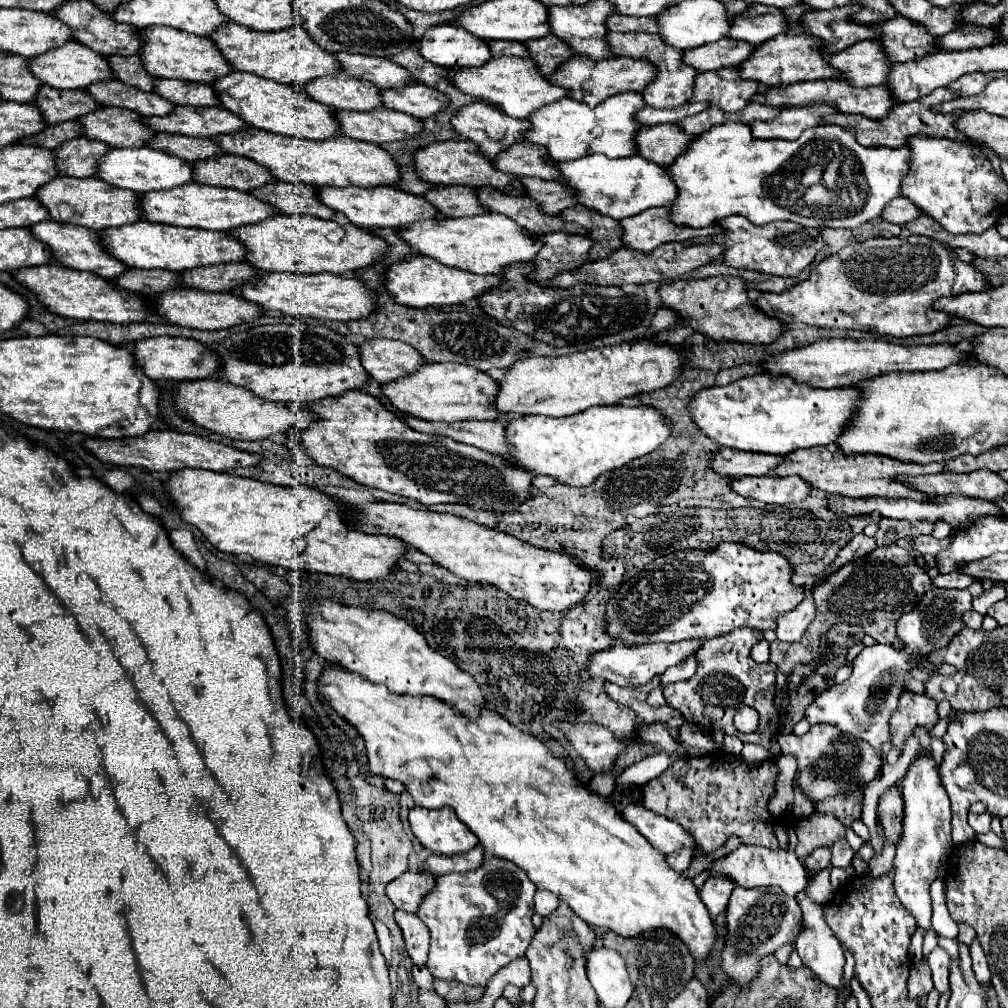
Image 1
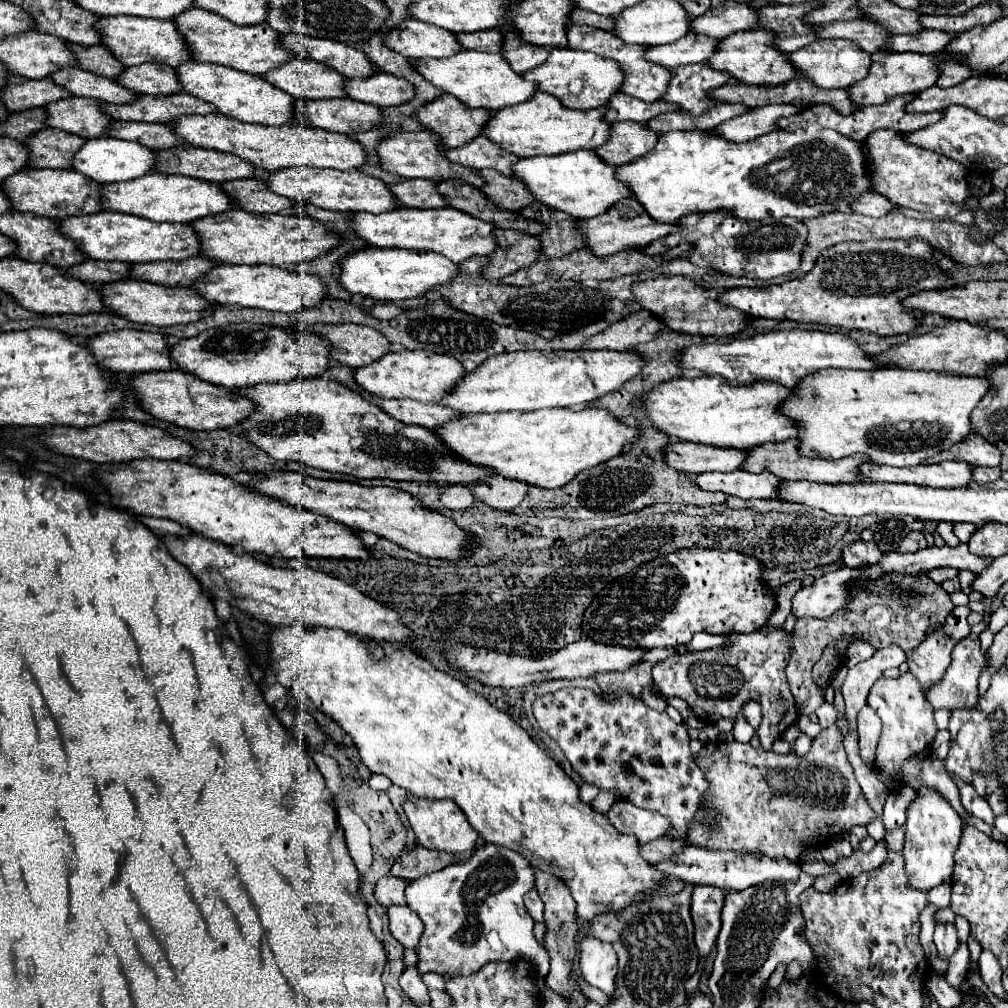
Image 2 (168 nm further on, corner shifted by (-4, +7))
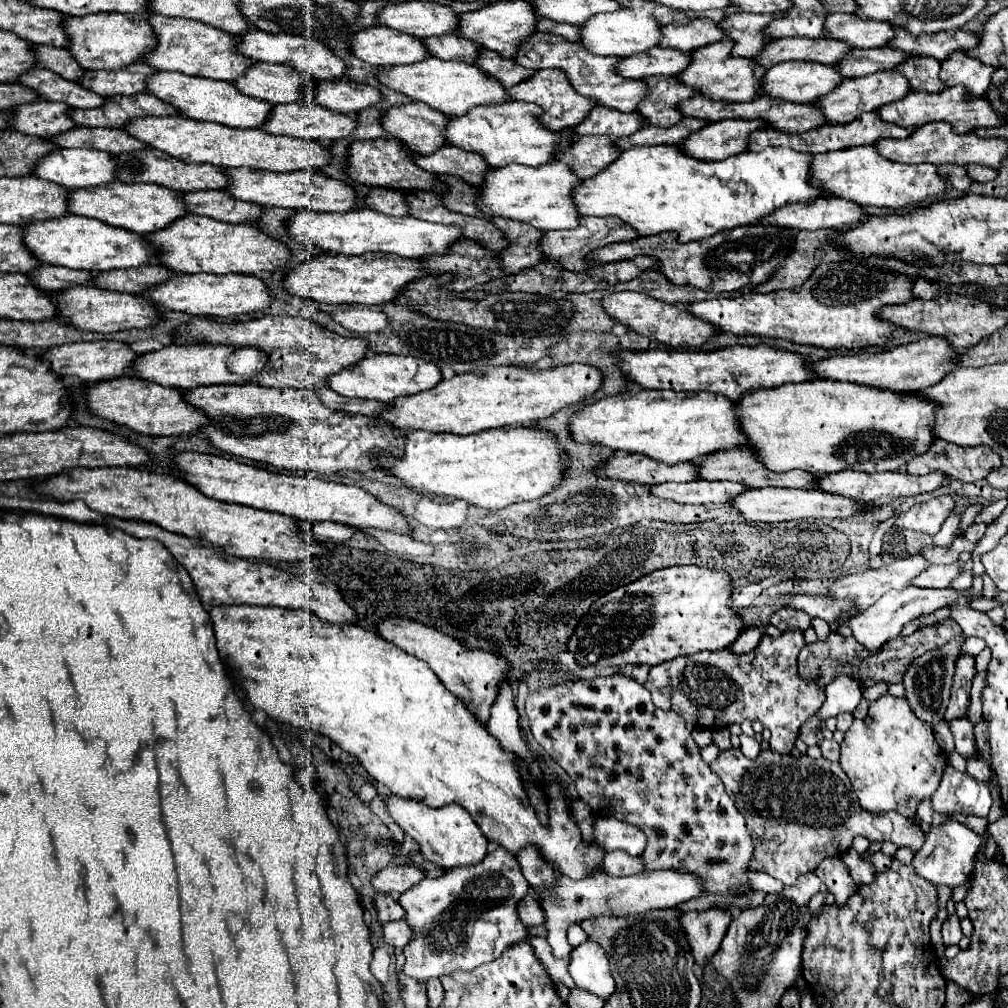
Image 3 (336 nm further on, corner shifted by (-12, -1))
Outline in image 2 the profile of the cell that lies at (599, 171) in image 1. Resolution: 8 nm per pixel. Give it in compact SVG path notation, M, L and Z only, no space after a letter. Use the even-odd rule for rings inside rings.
M574 151L560 155L526 157L514 165L514 177L528 185L528 191L536 201L574 215L576 219L590 219L608 211L616 201L630 199L630 191L616 177L616 165L608 165L596 151Z

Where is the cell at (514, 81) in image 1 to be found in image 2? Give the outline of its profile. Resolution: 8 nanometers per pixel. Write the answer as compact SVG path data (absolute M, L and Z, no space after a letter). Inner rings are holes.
M464 51L452 57L444 57L444 59L432 59L432 57L424 57L414 61L414 67L438 89L442 89L444 93L454 95L456 99L460 99L462 103L466 103L468 107L486 107L486 109L504 109L508 105L518 105L528 101L528 97L532 97L536 93L536 83L524 79L520 73L516 75L516 71L512 71L512 67L508 65L508 61L504 61L504 57L492 55L492 53L480 53L480 51Z

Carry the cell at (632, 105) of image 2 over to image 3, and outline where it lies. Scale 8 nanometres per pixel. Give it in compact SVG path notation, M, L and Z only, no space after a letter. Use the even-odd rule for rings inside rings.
M592 107L588 117L574 127L578 135L608 135L608 137L628 137L644 125L638 113L620 113L616 109Z

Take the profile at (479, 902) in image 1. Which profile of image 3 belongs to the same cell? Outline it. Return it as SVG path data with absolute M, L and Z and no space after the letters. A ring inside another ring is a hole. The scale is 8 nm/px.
M504 847L494 849L492 853L488 853L488 855L484 857L484 861L480 861L480 863L476 863L476 865L456 867L456 869L452 869L452 871L446 871L446 875L440 877L440 879L424 877L424 881L420 881L418 885L410 887L408 891L404 891L404 893L398 897L398 903L400 903L400 905L404 907L404 911L406 911L406 921L408 921L408 925L412 927L412 941L410 941L408 947L404 949L406 963L404 963L404 969L402 969L402 971L404 971L408 977L412 977L412 979L416 979L416 981L420 981L420 983L426 983L426 981L432 979L432 977L442 977L442 975L448 975L448 973L458 971L458 969L462 969L462 971L472 971L472 969L476 969L476 967L480 967L480 965L484 965L484 963L490 963L490 961L498 959L510 945L514 945L514 943L518 943L518 941L524 941L524 939L528 937L528 927L524 927L524 923L518 919L518 909L516 909L518 901L520 901L528 891L530 891L530 885L528 885L528 881L524 879L516 857L514 857L512 853L508 853ZM484 923L492 923L492 925L498 929L498 937L492 937L492 931L490 931L490 937L488 937L488 931L482 931L482 925L484 925Z

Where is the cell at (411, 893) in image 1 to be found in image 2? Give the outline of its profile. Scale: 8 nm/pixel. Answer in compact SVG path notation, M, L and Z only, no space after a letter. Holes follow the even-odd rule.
M386 875L386 877L382 877L378 881L374 895L376 895L376 899L384 907L390 907L390 905L406 905L406 897L404 897L406 885L408 885L408 879Z

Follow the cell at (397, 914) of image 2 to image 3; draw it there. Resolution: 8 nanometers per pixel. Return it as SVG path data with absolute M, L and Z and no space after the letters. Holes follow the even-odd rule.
M404 919L382 925L382 931L384 931L384 941L392 947L404 949L408 945L408 941L412 939L412 929L408 927L408 923Z

